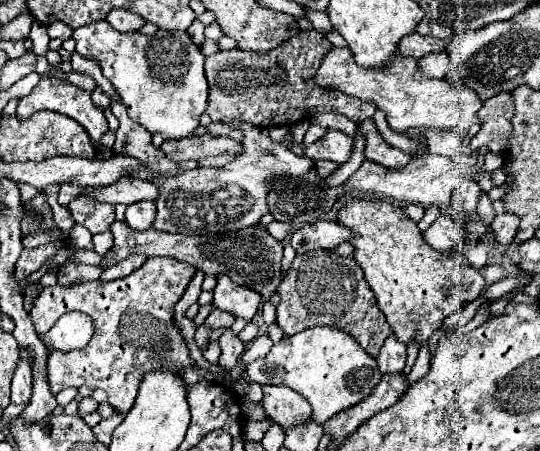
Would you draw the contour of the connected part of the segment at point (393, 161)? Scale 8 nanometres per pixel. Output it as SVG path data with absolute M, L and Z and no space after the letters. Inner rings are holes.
M373 120L361 122L359 132L365 140L365 152L363 152L365 160L371 160L375 164L381 164L381 166L393 168L393 170L403 168L411 160L411 156L407 152L401 152L399 148L393 148L383 140L383 136L379 134Z

